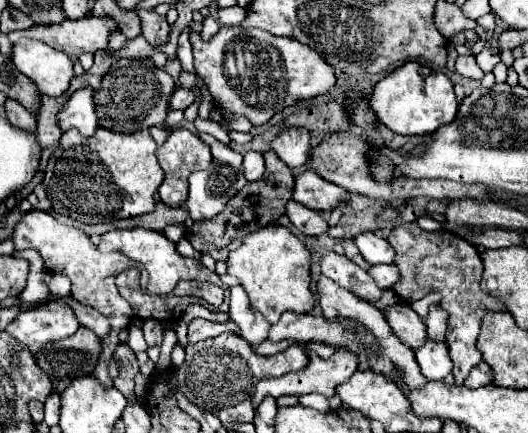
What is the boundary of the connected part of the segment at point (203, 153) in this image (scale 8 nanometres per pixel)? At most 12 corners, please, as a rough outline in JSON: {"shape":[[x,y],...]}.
{"shape":[[177,128],[157,148],[161,202],[181,206],[187,178],[211,164],[199,136]]}

